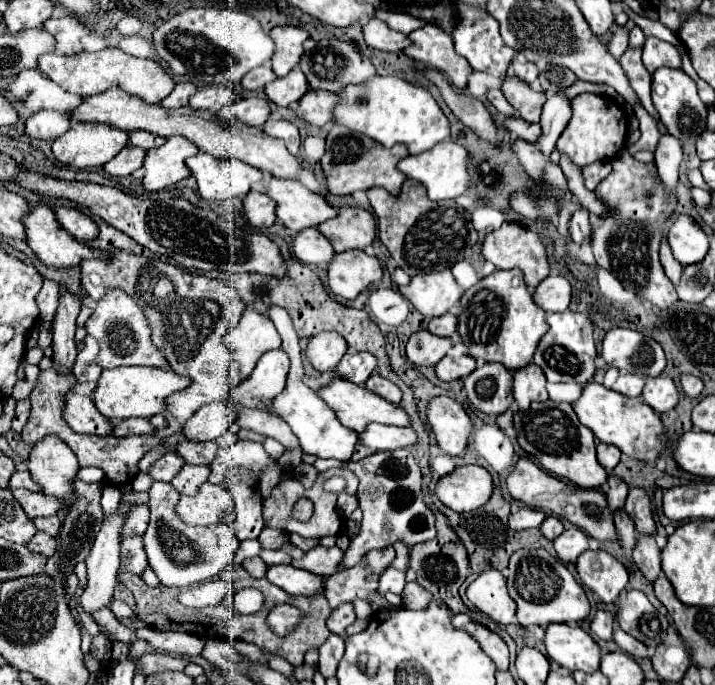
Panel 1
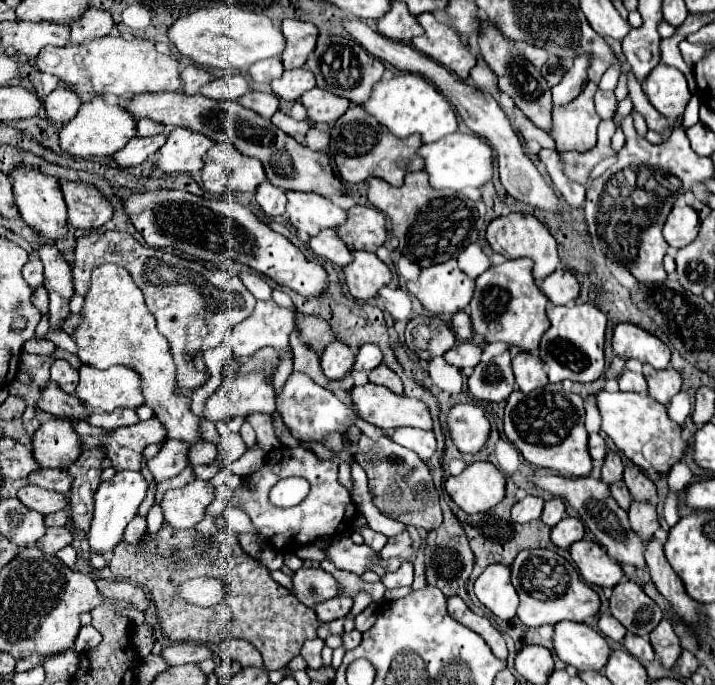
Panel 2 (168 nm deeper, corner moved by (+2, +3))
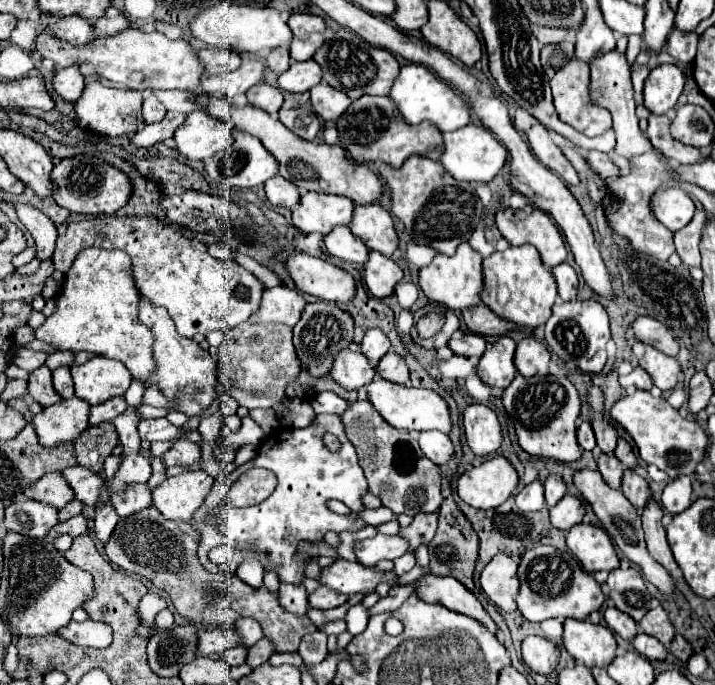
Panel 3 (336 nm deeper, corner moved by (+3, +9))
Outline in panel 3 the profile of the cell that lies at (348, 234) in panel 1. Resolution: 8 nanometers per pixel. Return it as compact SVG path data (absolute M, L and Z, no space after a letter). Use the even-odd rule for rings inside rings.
M378 203L356 205L354 217L348 227L372 251L380 251L382 255L392 257L392 253L398 249L398 237L394 231L392 215Z

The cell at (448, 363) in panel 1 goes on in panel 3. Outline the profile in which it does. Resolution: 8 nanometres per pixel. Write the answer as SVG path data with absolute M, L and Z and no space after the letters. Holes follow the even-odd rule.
M458 333L448 341L448 347L456 355L464 357L482 357L486 349L486 341L482 335L472 335L472 333Z

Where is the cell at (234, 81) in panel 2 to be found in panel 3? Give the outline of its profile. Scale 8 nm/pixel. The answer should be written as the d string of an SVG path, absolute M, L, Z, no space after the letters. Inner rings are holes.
M250 59L244 61L236 71L202 79L202 89L206 95L224 95L228 99L234 99L246 93L252 85L260 83L262 71L264 71L264 63Z

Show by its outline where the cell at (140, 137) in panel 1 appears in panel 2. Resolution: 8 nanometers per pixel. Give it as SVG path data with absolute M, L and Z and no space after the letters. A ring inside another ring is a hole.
M141 119L137 123L137 135L139 137L151 137L151 135L159 135L163 131L165 131L165 127L161 123L153 123L151 119Z

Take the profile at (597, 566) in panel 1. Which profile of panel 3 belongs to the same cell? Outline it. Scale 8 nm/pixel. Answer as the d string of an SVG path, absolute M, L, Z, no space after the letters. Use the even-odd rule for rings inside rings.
M580 523L570 529L566 537L566 545L580 559L582 567L588 573L612 571L620 567L616 549L602 527Z

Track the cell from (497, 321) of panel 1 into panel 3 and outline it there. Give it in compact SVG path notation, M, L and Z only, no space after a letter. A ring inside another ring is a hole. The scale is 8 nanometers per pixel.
M532 245L508 247L502 253L492 253L482 263L484 289L480 291L482 303L492 309L500 319L516 323L518 327L536 329L550 317L550 309L556 301L556 281L552 271L540 261L538 251Z

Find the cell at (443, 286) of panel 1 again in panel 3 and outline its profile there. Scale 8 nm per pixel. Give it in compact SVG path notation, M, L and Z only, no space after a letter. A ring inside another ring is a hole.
M462 243L452 257L436 255L428 267L420 269L418 285L430 301L442 303L452 311L464 311L472 305L478 305L478 293L482 289L482 257L472 251L468 243Z

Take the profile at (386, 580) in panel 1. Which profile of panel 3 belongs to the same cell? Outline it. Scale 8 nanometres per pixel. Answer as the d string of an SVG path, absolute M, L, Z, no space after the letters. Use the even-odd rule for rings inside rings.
M404 553L402 557L398 557L398 559L394 559L394 573L396 575L402 575L402 573L406 573L406 571L410 571L414 565L416 565L416 559L414 559L414 555L412 553Z

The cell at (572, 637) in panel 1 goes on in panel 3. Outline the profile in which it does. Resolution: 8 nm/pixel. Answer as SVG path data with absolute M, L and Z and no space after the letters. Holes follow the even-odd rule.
M566 619L562 639L566 651L586 667L606 667L616 657L614 633L604 625Z

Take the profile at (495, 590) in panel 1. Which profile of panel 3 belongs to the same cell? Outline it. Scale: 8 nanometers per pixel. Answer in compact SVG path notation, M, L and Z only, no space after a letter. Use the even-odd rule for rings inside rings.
M498 553L480 573L480 587L488 599L502 611L516 611L516 593L518 593L518 563L508 555Z

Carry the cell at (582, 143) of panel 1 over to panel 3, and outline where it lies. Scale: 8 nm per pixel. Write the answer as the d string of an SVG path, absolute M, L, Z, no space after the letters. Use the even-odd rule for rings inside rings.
M572 59L566 67L562 67L550 81L552 87L552 95L554 95L554 107L558 117L572 125L576 131L588 135L588 137L596 137L600 133L604 133L610 125L612 125L612 117L608 113L608 109L598 107L592 103L590 97L590 69L588 65L580 65L580 61Z

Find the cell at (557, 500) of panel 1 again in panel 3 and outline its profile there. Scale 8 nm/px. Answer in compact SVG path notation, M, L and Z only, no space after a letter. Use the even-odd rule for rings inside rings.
M580 469L574 473L574 485L576 489L582 493L582 497L590 503L592 511L596 513L600 525L604 527L604 531L610 535L610 539L614 541L614 545L624 553L624 557L628 557L634 565L640 567L644 579L648 579L652 585L656 585L662 593L672 593L674 591L674 581L672 577L668 575L668 571L656 563L650 555L648 555L648 549L646 549L646 543L644 543L644 531L642 531L642 523L640 523L640 515L638 511L626 501L626 497L616 491L616 489L610 489L604 479L600 477L600 471L590 471L590 469Z

